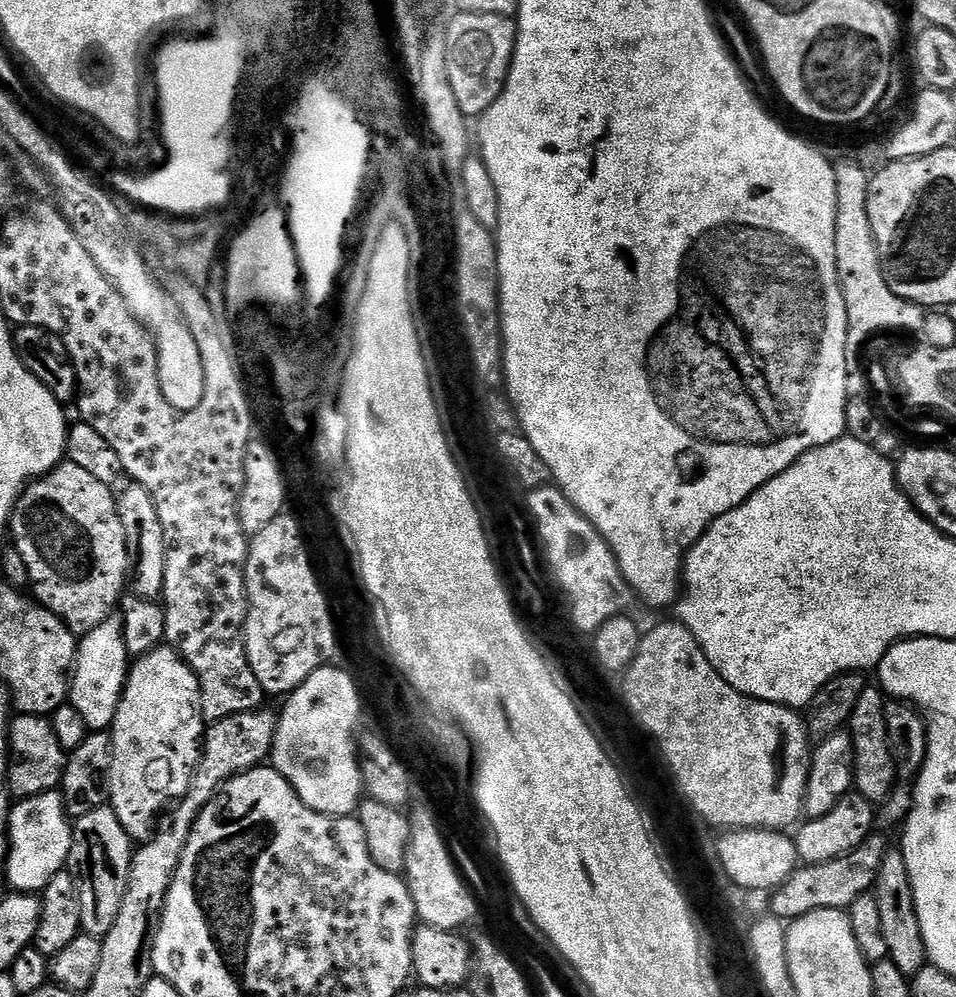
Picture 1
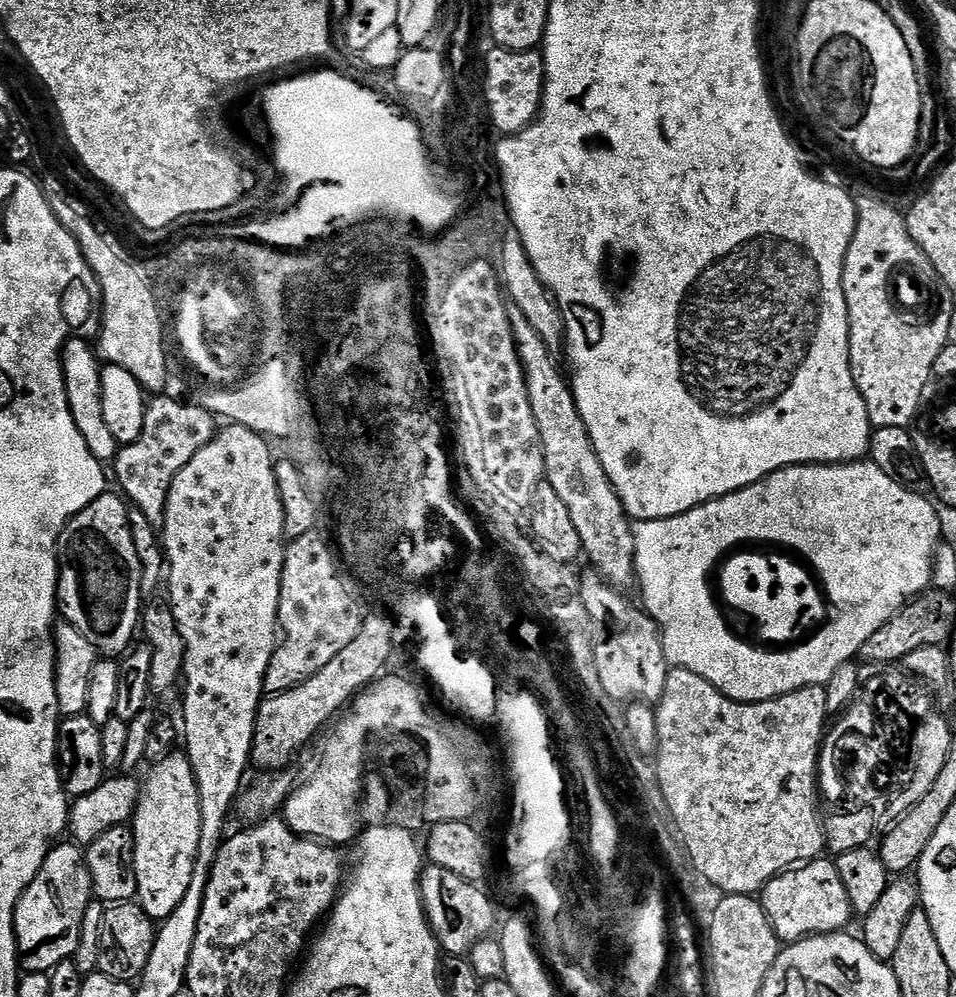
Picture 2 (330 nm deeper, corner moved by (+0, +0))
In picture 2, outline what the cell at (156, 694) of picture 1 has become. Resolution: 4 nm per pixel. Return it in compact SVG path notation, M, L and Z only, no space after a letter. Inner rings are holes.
M172 751L149 769L136 815L130 821L134 834L135 903L153 922L162 922L174 914L175 908L186 898L186 890L190 890L202 834L202 810L198 782L183 751Z

